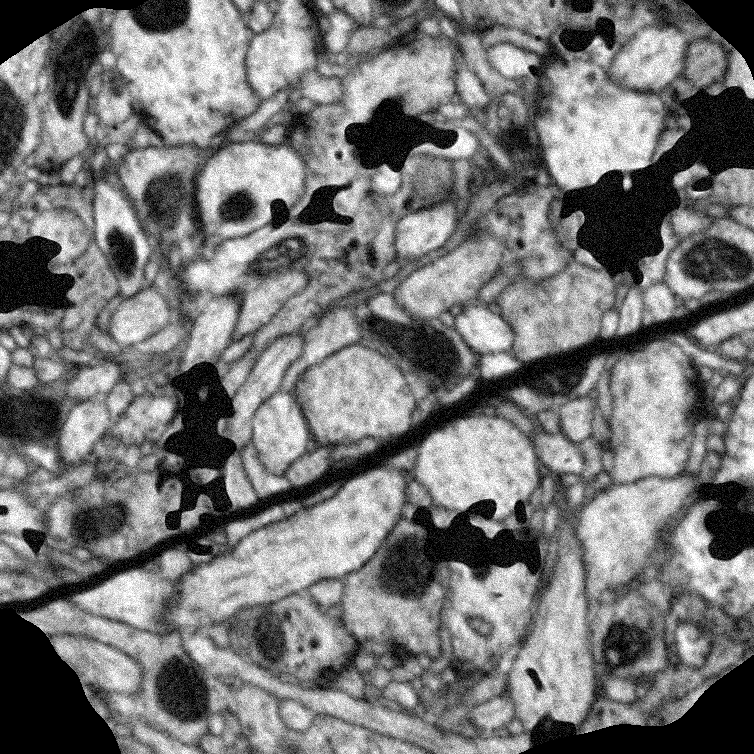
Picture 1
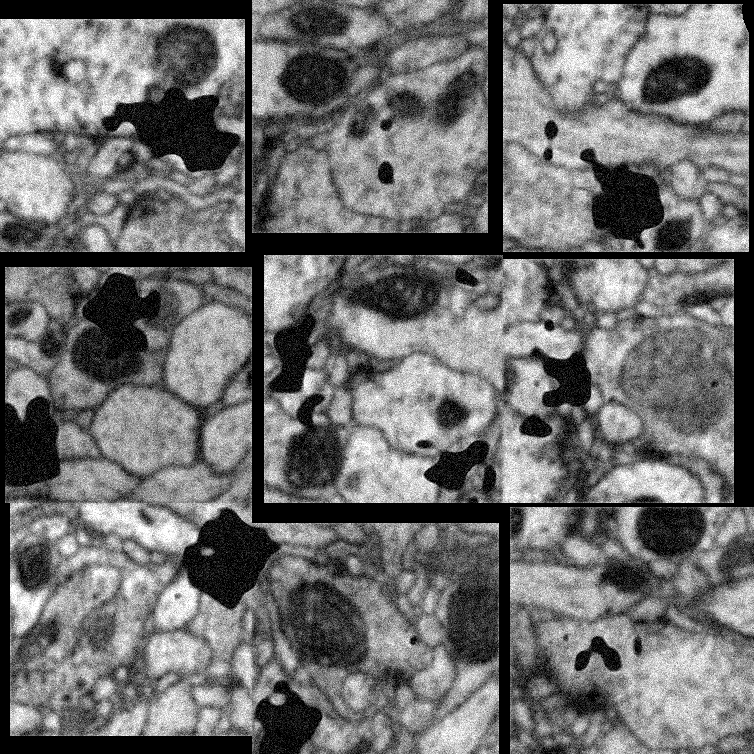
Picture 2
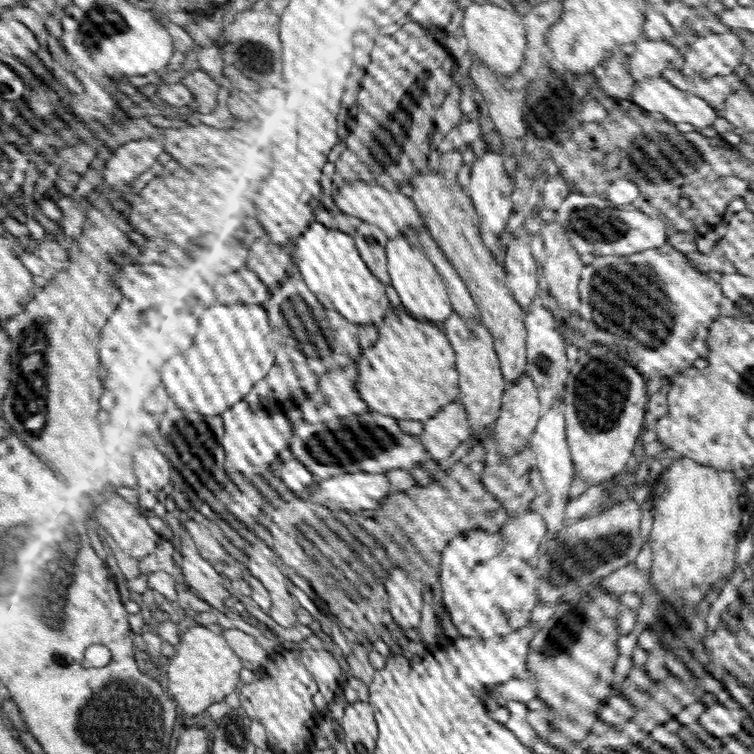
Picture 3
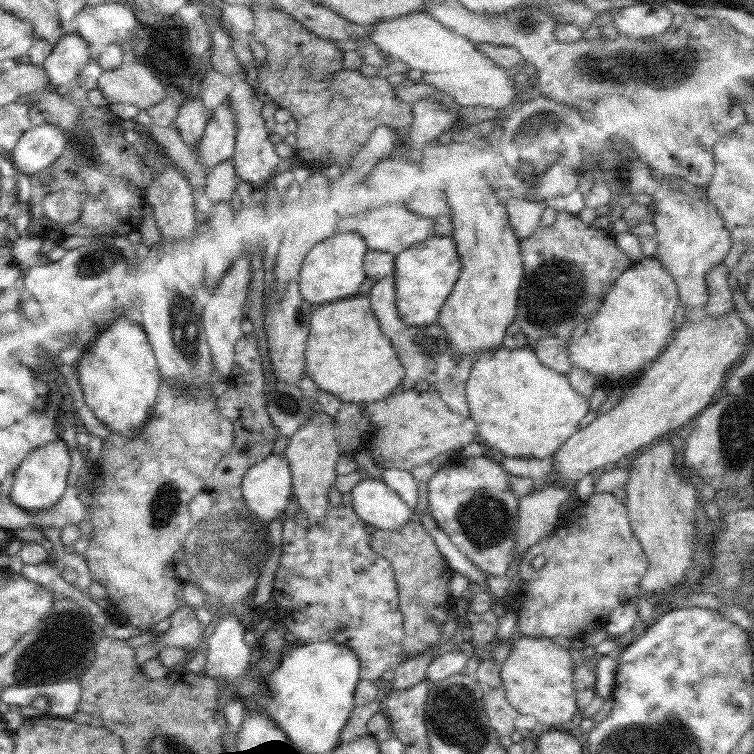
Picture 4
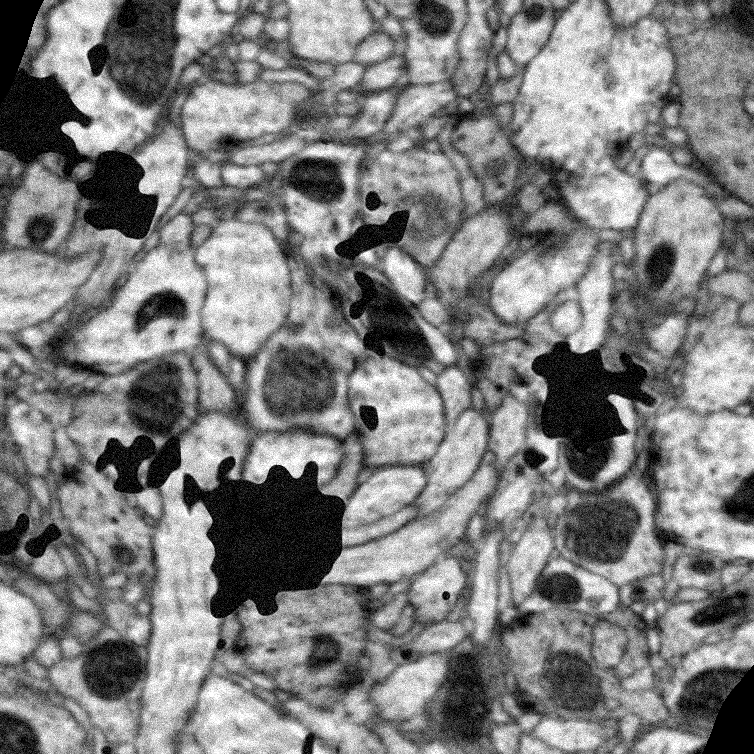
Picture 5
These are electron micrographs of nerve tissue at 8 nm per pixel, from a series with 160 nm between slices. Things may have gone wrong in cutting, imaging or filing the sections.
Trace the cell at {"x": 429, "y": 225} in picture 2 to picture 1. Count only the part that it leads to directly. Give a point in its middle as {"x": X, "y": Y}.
{"x": 113, "y": 105}

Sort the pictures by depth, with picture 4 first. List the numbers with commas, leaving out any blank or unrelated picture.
4, 1, 5, 3, 2

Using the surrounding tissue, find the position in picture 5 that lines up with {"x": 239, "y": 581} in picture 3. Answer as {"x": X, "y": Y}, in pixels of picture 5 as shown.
{"x": 340, "y": 118}

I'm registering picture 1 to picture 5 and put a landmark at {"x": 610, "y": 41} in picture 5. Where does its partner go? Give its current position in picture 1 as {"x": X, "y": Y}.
{"x": 632, "y": 81}

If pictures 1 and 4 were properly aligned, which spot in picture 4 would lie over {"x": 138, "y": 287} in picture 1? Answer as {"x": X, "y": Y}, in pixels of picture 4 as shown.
{"x": 156, "y": 246}

